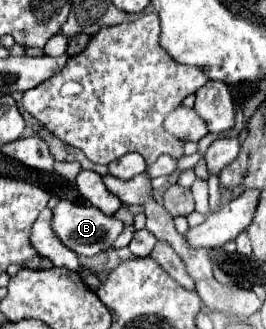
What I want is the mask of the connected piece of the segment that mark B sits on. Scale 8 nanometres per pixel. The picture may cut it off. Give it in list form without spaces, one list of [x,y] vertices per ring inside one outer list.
[[[60,200],[52,208],[50,224],[52,224],[52,230],[56,230],[56,236],[60,238],[60,242],[64,242],[64,246],[68,246],[76,254],[84,254],[84,256],[96,256],[96,254],[104,252],[122,232],[122,222],[116,220],[114,216],[106,216],[104,212],[100,212],[98,208],[92,208],[92,206],[78,206],[70,200]]]

